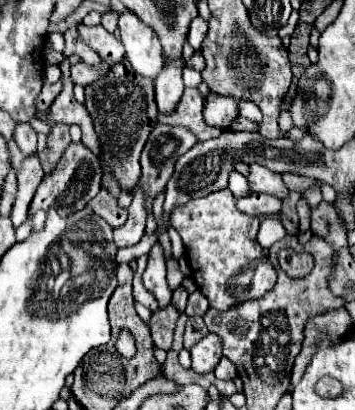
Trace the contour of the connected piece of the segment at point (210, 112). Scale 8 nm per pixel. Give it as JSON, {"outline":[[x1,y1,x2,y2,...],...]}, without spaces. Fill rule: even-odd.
{"outline":[[208,93,206,101,204,101,204,121,208,125,228,129,230,123,238,117,238,113,240,111,238,111,238,105,234,99]]}

